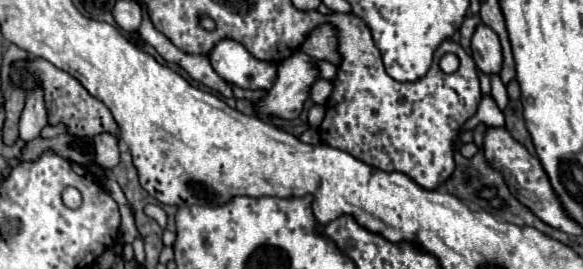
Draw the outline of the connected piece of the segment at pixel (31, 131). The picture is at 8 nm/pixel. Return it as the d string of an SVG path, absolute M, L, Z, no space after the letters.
M34 86L26 96L26 106L20 116L20 138L24 142L36 140L46 126L46 108L42 100L42 90Z

